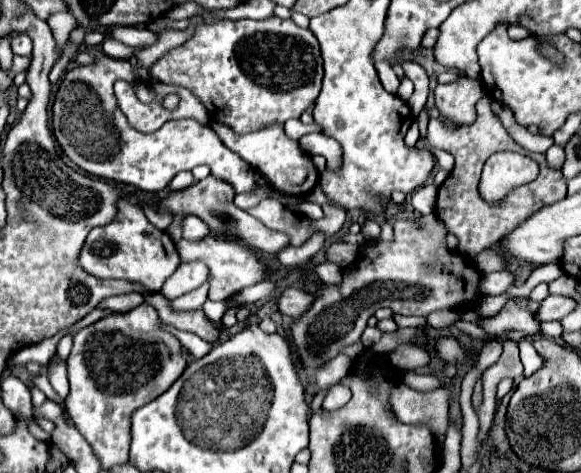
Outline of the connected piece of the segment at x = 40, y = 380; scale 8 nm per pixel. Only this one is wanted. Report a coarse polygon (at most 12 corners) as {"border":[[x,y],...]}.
{"border":[[45,371],[34,377],[35,385],[44,392],[48,399],[62,406],[66,421],[67,418],[64,400],[52,388]]}

